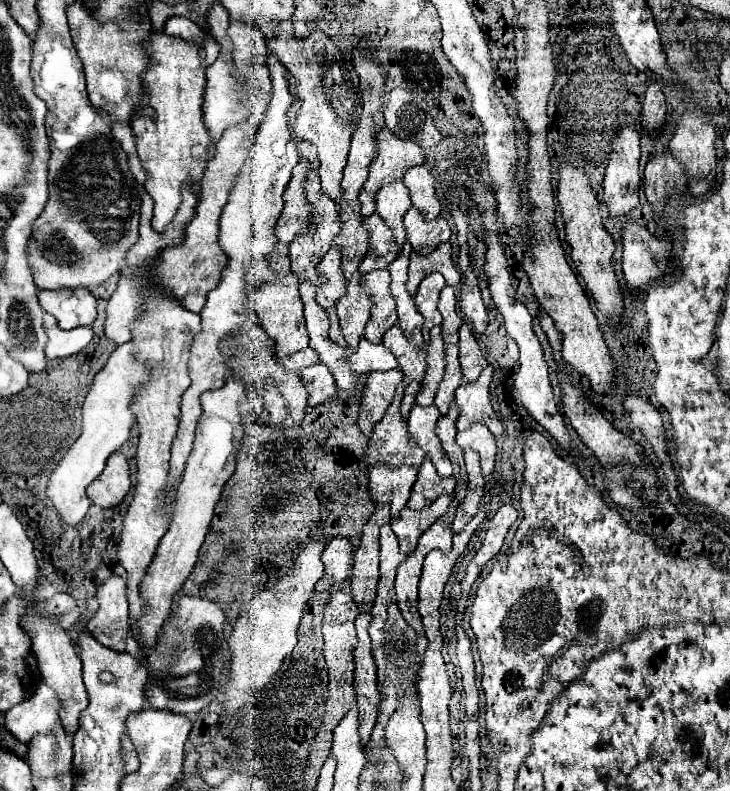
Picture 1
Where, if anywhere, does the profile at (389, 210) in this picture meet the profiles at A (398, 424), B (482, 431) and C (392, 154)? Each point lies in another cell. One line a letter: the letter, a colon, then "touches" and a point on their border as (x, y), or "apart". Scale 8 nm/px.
A: apart
B: apart
C: touches (377, 190)

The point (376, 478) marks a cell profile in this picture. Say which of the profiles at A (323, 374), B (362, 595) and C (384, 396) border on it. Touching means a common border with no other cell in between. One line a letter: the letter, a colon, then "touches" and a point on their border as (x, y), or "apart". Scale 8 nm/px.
A: apart
B: touches (388, 505)
C: apart

